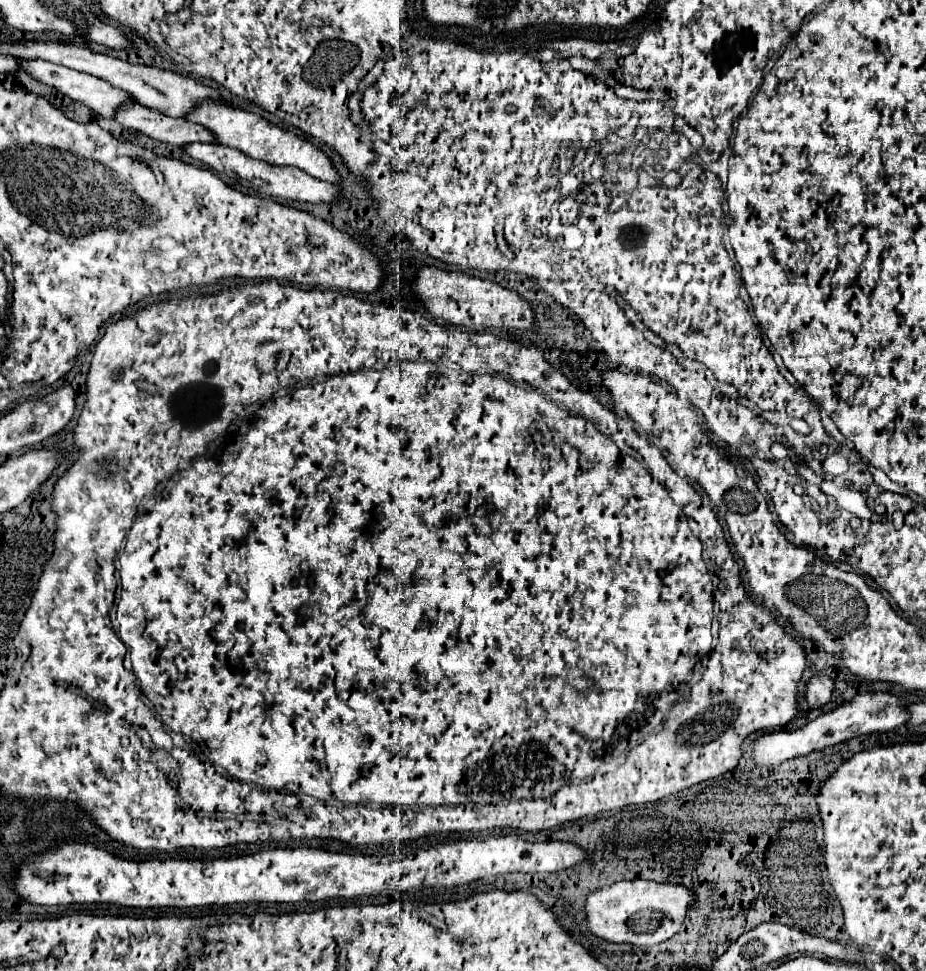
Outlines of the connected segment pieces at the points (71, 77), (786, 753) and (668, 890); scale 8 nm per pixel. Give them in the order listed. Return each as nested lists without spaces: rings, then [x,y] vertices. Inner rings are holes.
[[[19,59],[19,71],[25,71],[35,81],[61,91],[63,95],[71,97],[77,103],[83,103],[83,105],[91,107],[95,113],[99,113],[105,119],[111,119],[115,115],[115,109],[123,101],[129,99],[129,93],[125,93],[125,91],[121,91],[117,87],[111,87],[107,81],[101,81],[101,79],[97,79],[93,75],[75,71],[75,69],[69,69],[69,67],[63,67],[63,65],[55,65],[55,63],[49,63],[49,61],[41,61],[41,59],[37,59],[37,61],[25,61],[25,59]]]
[[[889,693],[857,695],[853,701],[843,703],[837,709],[819,715],[815,721],[809,721],[805,727],[799,727],[795,731],[775,731],[775,733],[761,735],[759,739],[753,741],[753,761],[757,765],[775,767],[775,765],[781,765],[789,759],[809,755],[811,751],[843,743],[847,739],[853,739],[853,737],[859,737],[865,733],[893,731],[893,729],[901,727],[909,717],[905,711],[905,705],[907,705],[907,701],[897,699],[895,695],[889,695]]]
[[[619,881],[587,895],[585,901],[585,923],[593,937],[611,943],[631,943],[641,947],[651,947],[673,937],[687,913],[691,903],[691,893],[681,885],[655,883],[655,881]]]

